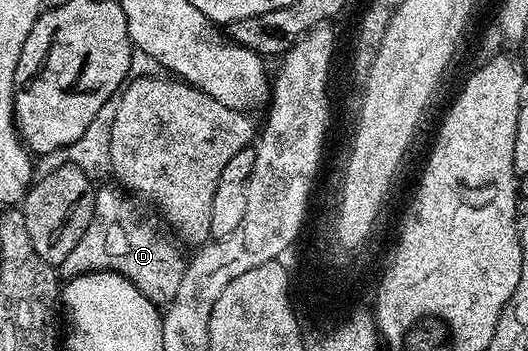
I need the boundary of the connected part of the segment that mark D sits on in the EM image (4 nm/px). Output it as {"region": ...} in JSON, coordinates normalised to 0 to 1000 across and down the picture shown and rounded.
{"region":[[[212,527],[193,541],[189,533],[178,550],[172,638],[165,638],[165,661],[150,672],[150,695],[142,695],[127,741],[119,741],[112,764],[114,789],[129,798],[170,781],[176,769],[214,769],[248,798],[248,809],[256,809],[256,821],[263,821],[286,866],[301,877],[316,875],[324,855],[331,855],[331,832],[339,832],[354,755],[352,726],[343,726],[345,704],[333,687],[318,689],[286,635],[259,621],[254,567],[227,527]]]}

